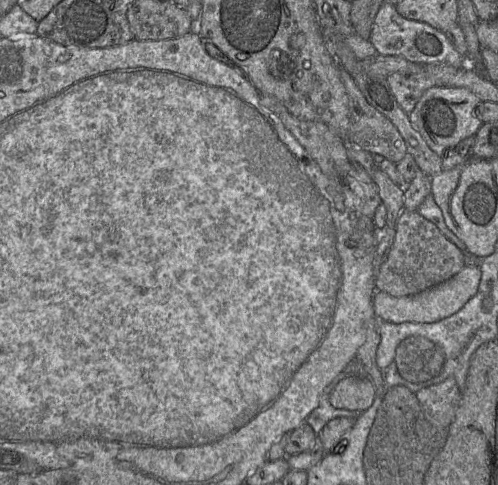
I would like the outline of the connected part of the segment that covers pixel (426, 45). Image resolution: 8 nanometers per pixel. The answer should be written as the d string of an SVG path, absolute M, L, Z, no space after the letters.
M386 1L375 16L369 40L377 54L382 56L400 56L419 64L442 63L457 68L467 65L466 59L454 49L442 31L425 22L404 18L398 13L395 5Z

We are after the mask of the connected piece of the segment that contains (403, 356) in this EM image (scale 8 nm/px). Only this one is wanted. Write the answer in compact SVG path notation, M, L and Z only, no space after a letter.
M423 336L403 339L395 351L395 363L400 376L413 383L429 381L444 366L443 349Z

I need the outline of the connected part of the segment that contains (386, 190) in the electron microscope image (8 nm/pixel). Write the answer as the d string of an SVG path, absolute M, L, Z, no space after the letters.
M378 167L372 171L370 176L377 185L381 201L387 210L386 226L396 228L397 219L404 210L404 188L395 184Z

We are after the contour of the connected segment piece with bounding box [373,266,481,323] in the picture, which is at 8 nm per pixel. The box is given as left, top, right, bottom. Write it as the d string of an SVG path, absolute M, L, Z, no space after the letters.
M465 266L450 279L410 296L395 297L383 291L375 291L373 307L378 320L392 323L431 323L458 312L478 291L481 279L479 266Z

